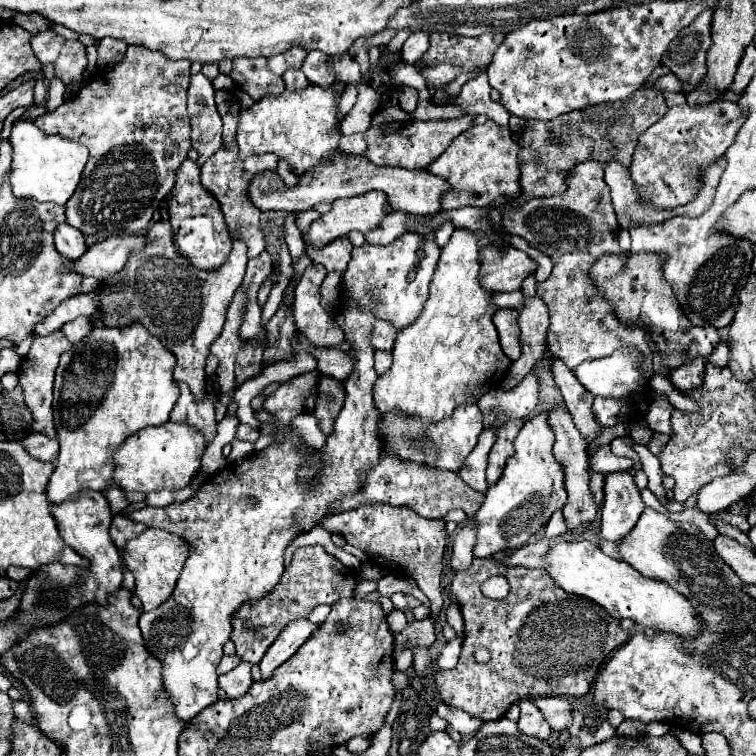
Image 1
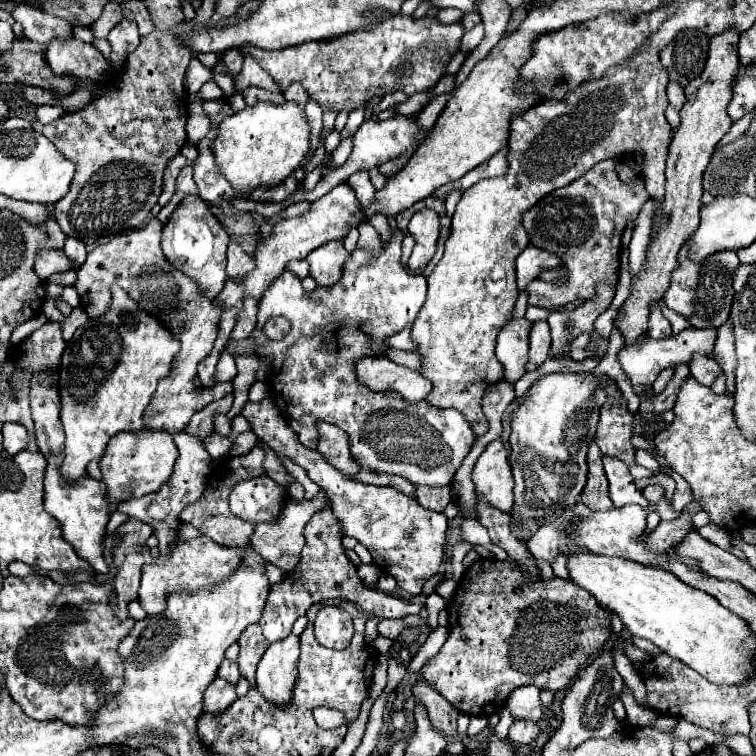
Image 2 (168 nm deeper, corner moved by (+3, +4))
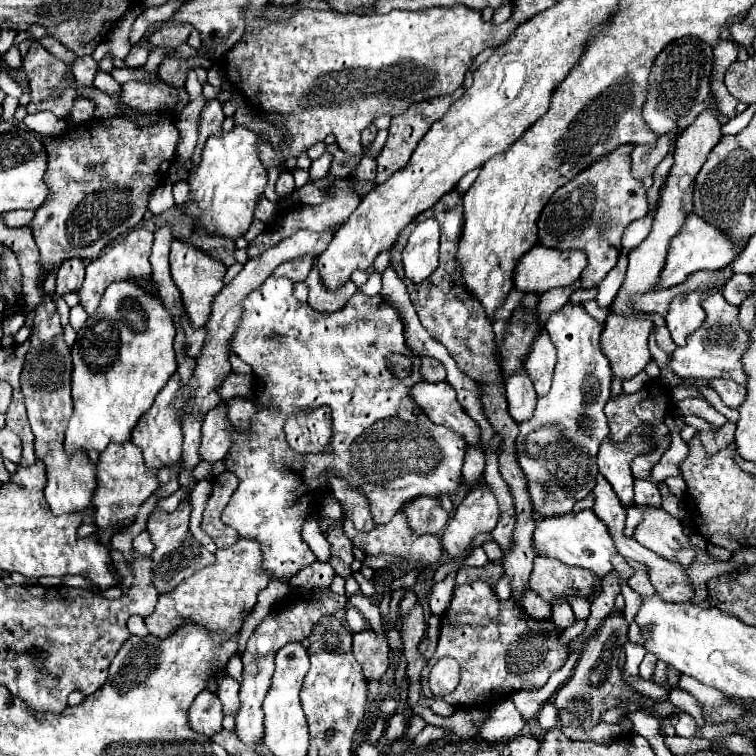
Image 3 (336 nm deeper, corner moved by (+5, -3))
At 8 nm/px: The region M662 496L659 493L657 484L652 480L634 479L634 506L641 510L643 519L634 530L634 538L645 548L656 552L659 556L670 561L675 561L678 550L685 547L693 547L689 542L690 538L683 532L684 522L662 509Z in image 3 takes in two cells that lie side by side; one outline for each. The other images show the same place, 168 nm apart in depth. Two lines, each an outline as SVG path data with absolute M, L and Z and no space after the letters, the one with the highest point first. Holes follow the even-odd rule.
M634 479L634 503L639 506L662 508L662 496L652 480Z
M635 503L631 506L641 510L641 514L643 515L643 519L637 524L637 528L634 530L633 539L637 540L645 548L649 548L649 550L656 552L656 554L667 560L675 561L675 556L679 549L693 547L689 542L690 538L683 532L685 524L679 518L668 514L662 508L655 508L655 506L639 506Z

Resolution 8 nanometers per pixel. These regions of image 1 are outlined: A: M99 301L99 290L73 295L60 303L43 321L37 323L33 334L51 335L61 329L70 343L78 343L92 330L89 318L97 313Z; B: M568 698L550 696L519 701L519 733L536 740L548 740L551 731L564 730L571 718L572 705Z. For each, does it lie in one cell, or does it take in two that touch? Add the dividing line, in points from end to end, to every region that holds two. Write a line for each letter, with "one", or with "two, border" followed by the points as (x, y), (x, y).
A: two, border (88, 318), (80, 315), (68, 320), (61, 328)
B: two, border (529, 699), (541, 714), (553, 729)

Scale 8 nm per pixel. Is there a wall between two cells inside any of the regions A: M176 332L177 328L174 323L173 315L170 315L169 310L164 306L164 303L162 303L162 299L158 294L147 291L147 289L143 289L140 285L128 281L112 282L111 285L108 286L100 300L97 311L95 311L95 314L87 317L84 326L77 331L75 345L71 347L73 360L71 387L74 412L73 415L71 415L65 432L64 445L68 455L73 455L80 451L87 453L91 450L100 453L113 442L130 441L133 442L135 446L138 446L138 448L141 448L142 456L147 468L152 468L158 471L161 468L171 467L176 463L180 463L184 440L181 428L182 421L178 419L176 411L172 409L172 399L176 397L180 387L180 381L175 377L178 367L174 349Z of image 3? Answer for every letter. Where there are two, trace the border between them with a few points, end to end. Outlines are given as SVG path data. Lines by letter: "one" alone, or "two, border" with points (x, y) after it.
A: two, border (175, 377), (172, 377), (156, 394), (148, 410), (130, 431), (130, 440)

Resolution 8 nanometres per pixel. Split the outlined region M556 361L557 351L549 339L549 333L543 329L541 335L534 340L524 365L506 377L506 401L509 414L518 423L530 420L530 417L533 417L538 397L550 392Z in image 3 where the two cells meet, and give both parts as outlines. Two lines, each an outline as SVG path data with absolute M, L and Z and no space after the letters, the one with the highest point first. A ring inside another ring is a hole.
M543 329L541 335L534 340L530 354L526 356L522 366L528 373L538 397L550 392L556 361L557 351L549 339L549 333Z
M523 367L506 377L506 401L510 416L518 423L533 417L538 400L528 373Z

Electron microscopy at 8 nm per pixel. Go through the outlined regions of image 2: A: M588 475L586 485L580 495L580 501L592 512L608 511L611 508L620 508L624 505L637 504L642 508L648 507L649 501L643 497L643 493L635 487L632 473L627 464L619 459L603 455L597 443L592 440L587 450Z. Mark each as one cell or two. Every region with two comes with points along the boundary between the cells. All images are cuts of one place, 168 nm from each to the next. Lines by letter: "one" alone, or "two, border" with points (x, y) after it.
A: two, border (604, 455), (601, 461), (607, 480), (608, 497), (613, 507)

